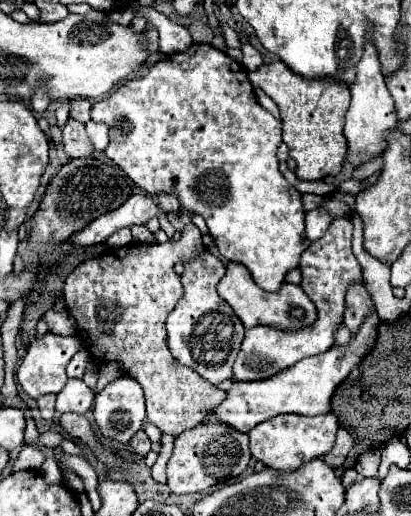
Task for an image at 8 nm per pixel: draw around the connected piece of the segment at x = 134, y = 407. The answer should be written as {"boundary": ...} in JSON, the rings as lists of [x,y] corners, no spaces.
{"boundary":[[[125,375],[115,379],[95,397],[93,413],[105,437],[129,443],[145,421],[143,387]]]}

